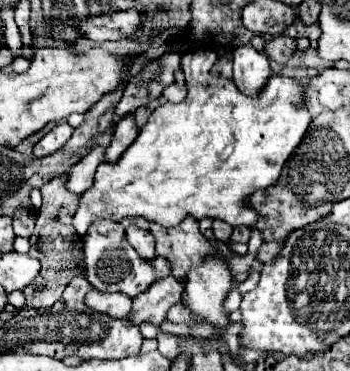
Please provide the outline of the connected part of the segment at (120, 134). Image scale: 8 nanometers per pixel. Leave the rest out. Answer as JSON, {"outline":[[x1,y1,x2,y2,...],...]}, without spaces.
{"outline":[[125,115,121,121,117,121,113,141,111,141,109,149,105,151,105,161,115,163,121,157,121,153,135,141,137,133,139,133,139,129,135,123,135,115]]}

